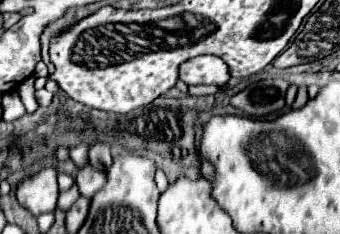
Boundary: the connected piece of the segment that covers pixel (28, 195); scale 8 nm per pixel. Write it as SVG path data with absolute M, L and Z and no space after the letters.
M43 169L35 177L25 179L17 189L17 199L35 217L43 213L53 213L57 207L57 171Z

